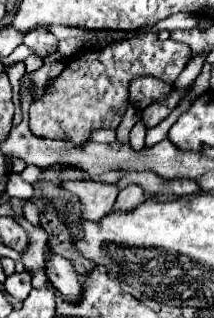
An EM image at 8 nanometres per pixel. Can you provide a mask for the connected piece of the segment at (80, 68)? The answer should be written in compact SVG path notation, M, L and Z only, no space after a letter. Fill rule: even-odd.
M148 32L132 40L116 42L98 50L84 50L72 58L72 62L62 70L46 94L32 102L30 106L30 130L40 138L70 140L74 144L88 142L90 134L100 128L116 128L122 120L122 110L128 104L128 84L136 76L154 76L168 84L180 76L192 50L174 40L160 42L156 34Z

